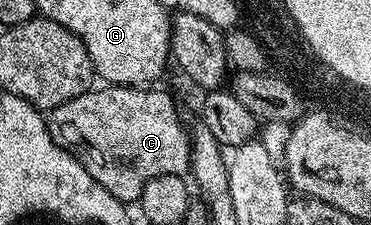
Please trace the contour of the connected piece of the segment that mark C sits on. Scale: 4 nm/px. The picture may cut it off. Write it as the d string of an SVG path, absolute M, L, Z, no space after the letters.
M104 85L99 89L93 89L82 93L78 97L74 97L70 101L66 101L62 105L58 105L55 109L47 112L48 132L52 140L62 149L71 151L73 155L79 159L80 164L90 173L90 177L94 177L94 181L98 181L98 185L102 185L102 189L106 189L114 197L118 197L126 205L139 200L142 189L150 180L159 175L182 175L187 176L192 166L192 140L190 138L189 128L184 128L184 123L180 120L180 111L176 108L176 103L164 91L152 91L156 89L145 89L143 86L138 87L121 87L119 85Z

